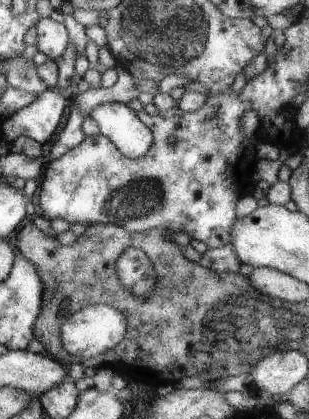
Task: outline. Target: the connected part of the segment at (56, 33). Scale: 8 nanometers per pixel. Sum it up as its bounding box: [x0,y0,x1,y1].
[34,17,71,60]

